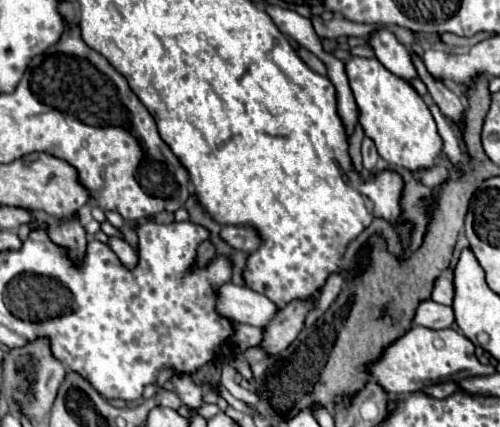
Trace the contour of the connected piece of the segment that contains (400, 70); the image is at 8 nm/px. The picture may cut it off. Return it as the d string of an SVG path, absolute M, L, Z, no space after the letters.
M379 29L375 37L367 37L371 49L375 51L375 57L397 77L403 77L407 81L417 77L417 71L411 63L411 53L397 41L397 37L389 29Z

